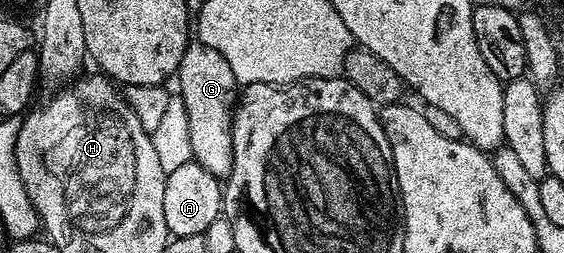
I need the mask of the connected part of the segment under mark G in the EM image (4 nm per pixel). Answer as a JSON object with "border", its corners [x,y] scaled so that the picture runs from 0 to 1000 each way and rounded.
{"border":[[[353,154],[335,158],[323,217],[316,277],[319,375],[335,458],[337,581],[340,632],[348,636],[372,692],[401,708],[415,644],[415,565],[411,561],[411,466],[422,395],[422,324],[408,249],[379,186],[365,186]]]}

